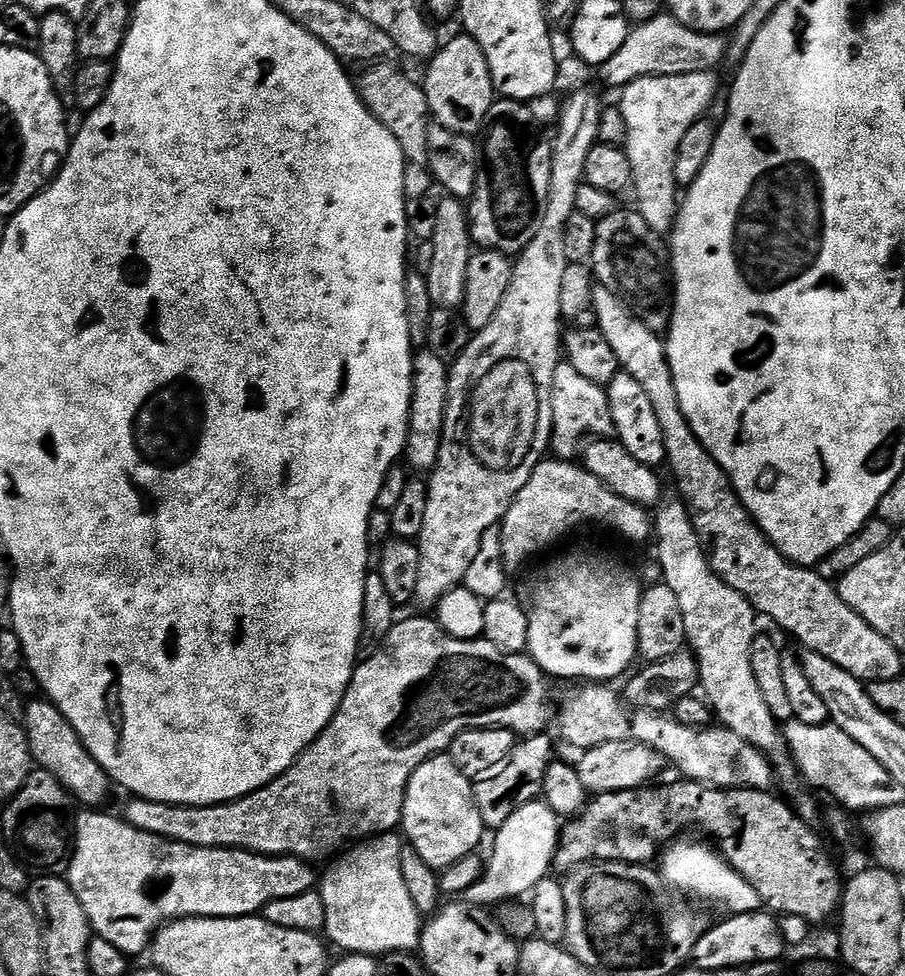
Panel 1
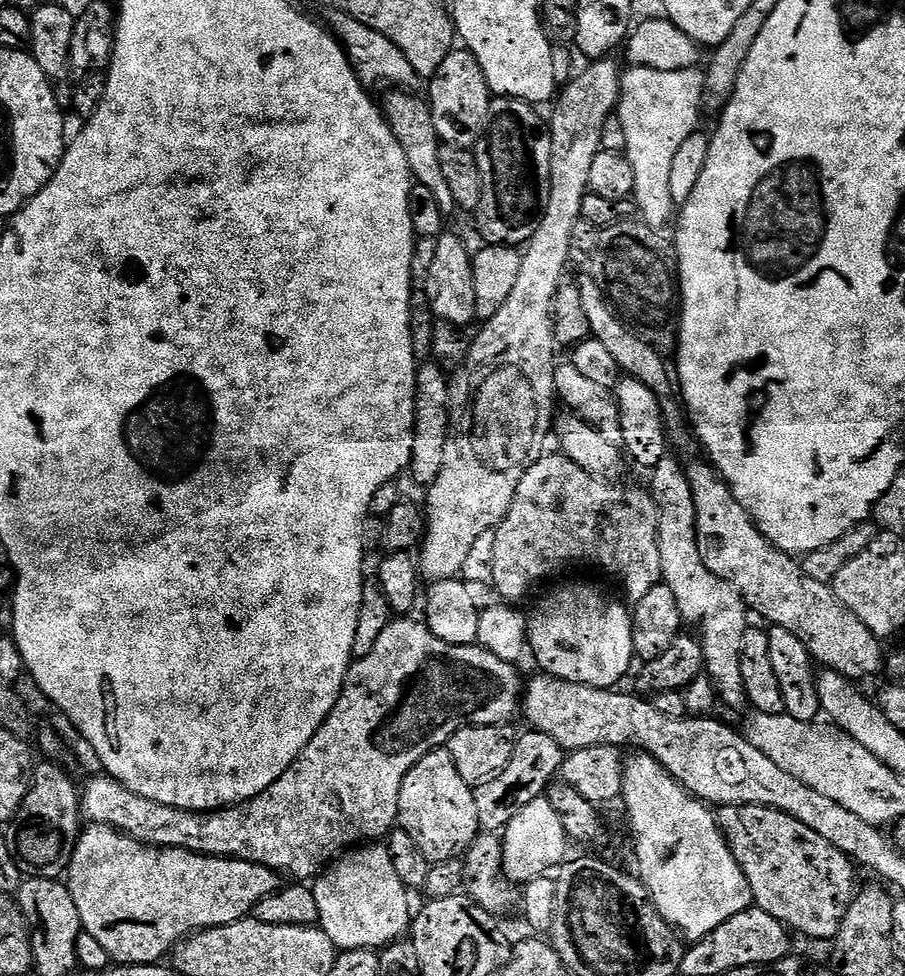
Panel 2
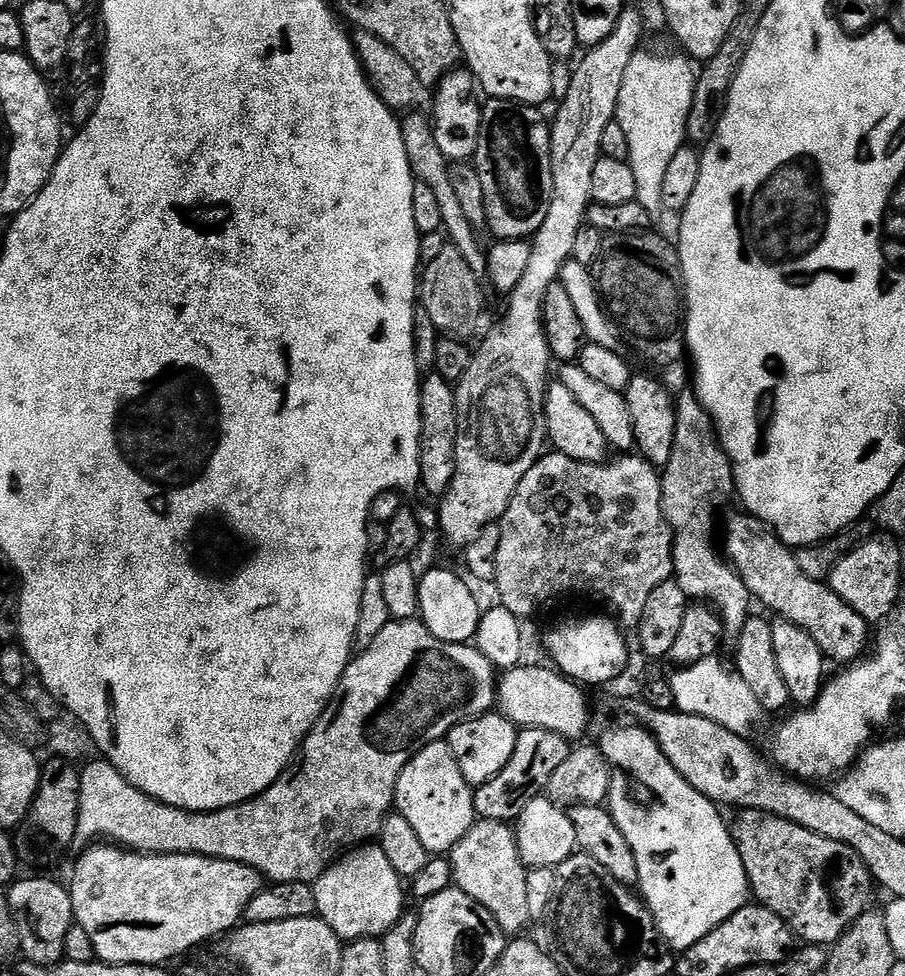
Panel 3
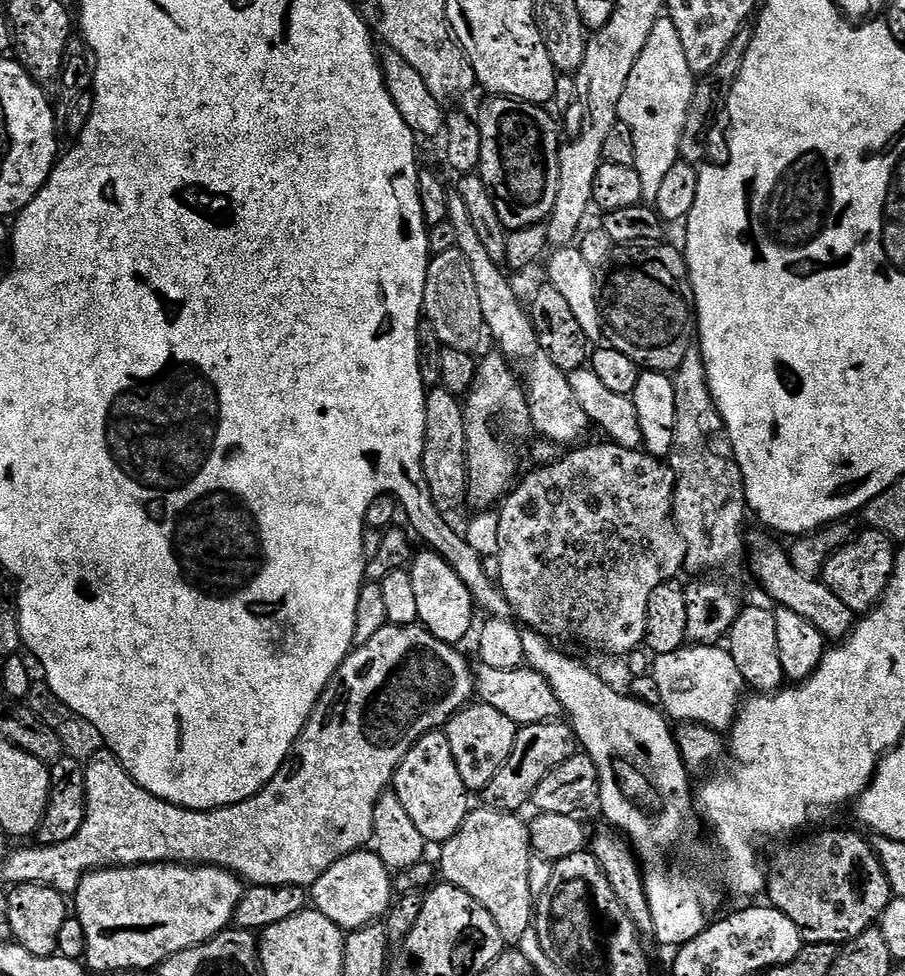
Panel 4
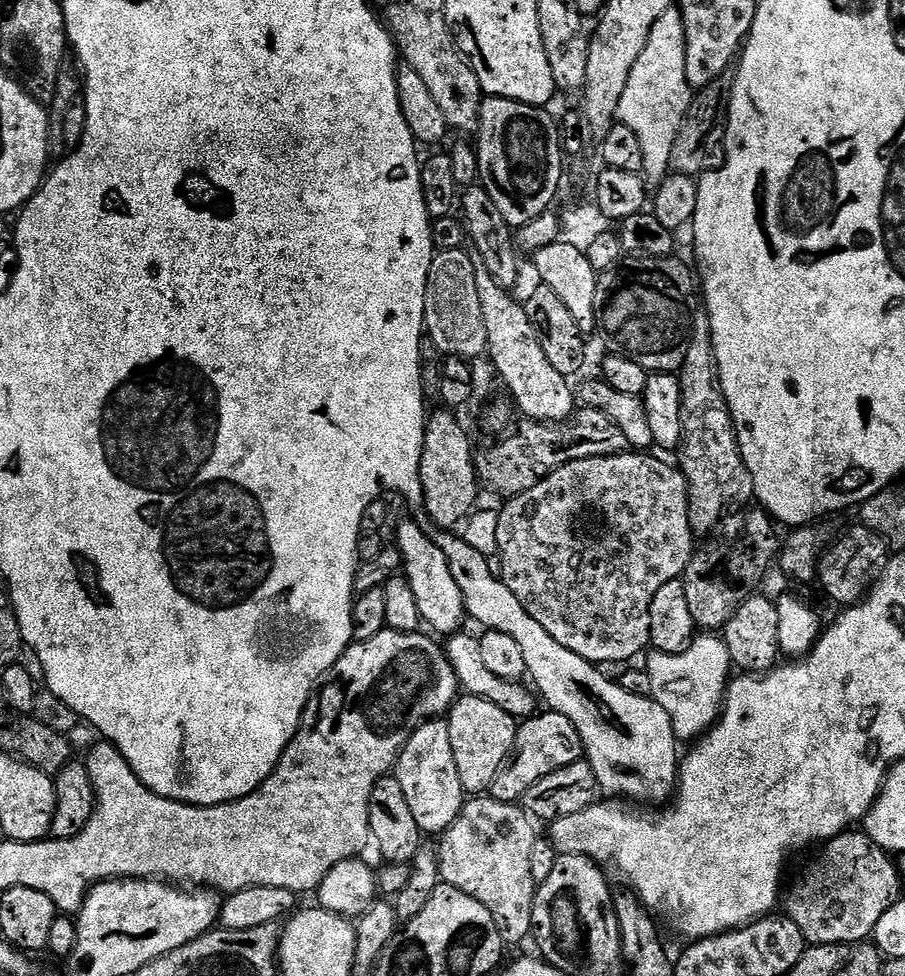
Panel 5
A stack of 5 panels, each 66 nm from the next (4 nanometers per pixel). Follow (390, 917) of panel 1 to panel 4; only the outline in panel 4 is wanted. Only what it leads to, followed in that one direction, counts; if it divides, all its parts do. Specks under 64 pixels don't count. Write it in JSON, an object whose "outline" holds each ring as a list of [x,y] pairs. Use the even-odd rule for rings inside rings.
{"outline":[[[372,850],[351,852],[330,866],[312,885],[310,900],[315,911],[320,912],[344,931],[356,931],[383,919],[394,902],[392,874],[379,855]]]}

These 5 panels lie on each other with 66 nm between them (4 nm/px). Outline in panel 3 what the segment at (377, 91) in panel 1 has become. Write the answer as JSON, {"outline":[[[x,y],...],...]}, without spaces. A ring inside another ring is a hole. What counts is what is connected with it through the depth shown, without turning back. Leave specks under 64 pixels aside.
{"outline":[[[409,112],[403,117],[402,127],[406,142],[406,158],[412,167],[413,177],[426,182],[426,186],[430,186],[430,190],[434,190],[438,207],[442,213],[442,222],[444,223],[442,231],[445,237],[450,241],[451,247],[456,248],[462,254],[462,258],[466,258],[470,270],[474,270],[476,276],[487,277],[488,254],[485,245],[480,245],[480,240],[476,237],[479,236],[478,229],[470,226],[454,186],[450,183],[450,174],[452,173],[450,162],[442,154],[442,150],[438,150],[438,138],[431,119],[424,112]]]}

